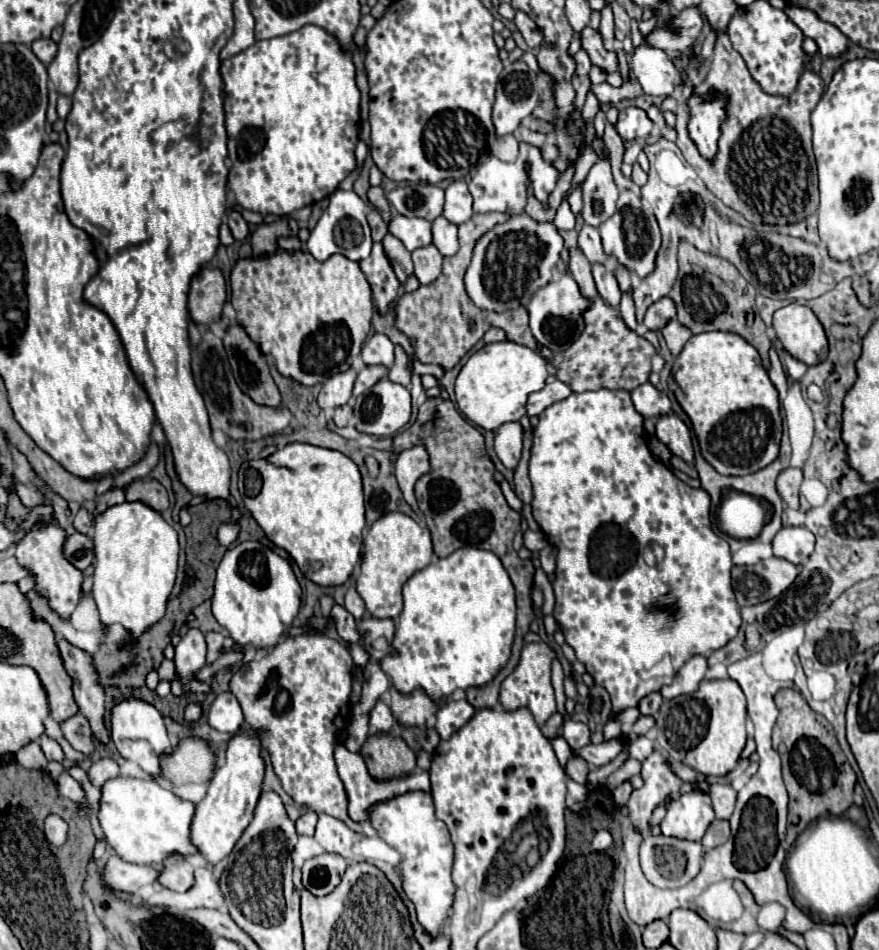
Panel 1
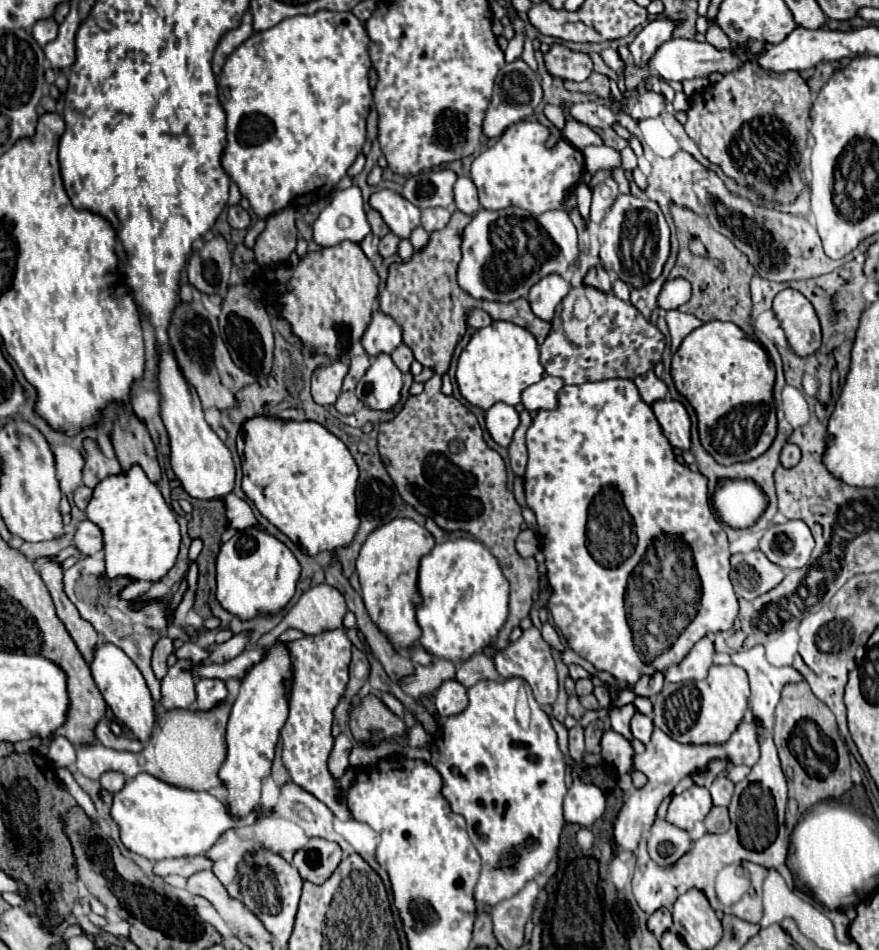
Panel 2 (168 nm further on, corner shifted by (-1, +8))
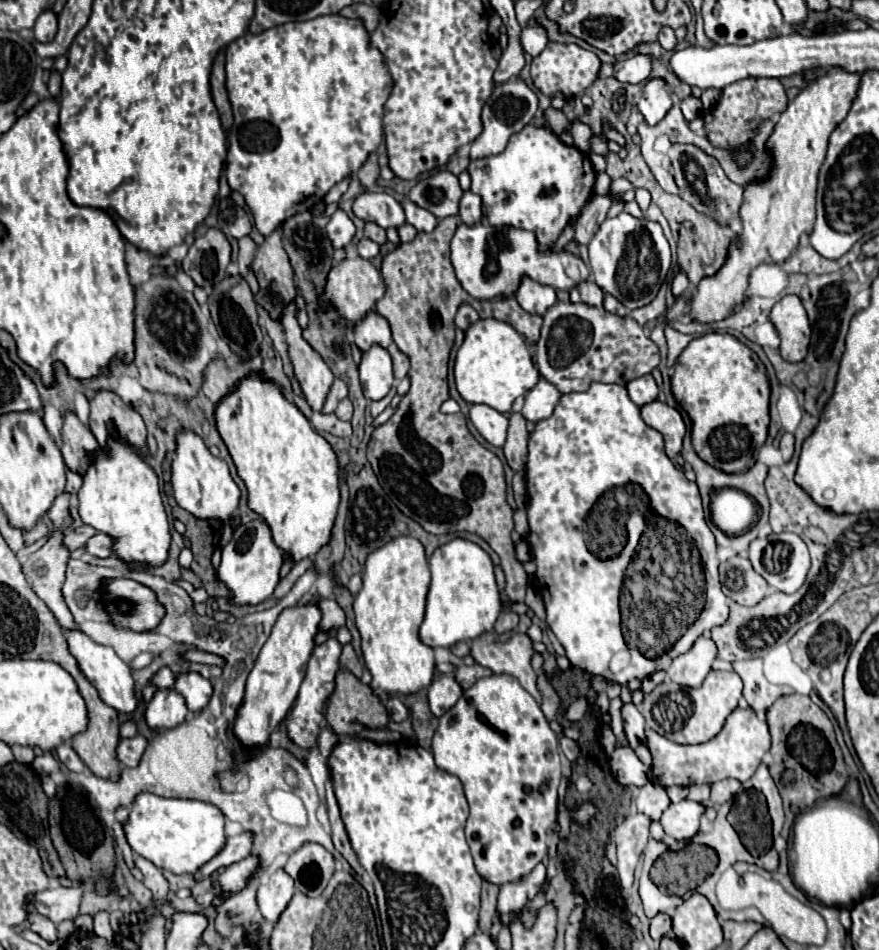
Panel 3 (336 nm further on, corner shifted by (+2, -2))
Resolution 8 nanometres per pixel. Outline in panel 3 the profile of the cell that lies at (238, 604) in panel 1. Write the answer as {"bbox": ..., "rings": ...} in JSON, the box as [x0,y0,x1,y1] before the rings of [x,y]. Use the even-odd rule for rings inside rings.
{"bbox":[218,517,282,605],"rings":[[[262,517],[242,523],[234,529],[232,539],[222,549],[222,563],[218,567],[218,579],[228,585],[232,591],[232,603],[236,605],[256,605],[264,599],[272,597],[274,587],[280,581],[282,567],[282,551],[276,547],[270,527]]]}

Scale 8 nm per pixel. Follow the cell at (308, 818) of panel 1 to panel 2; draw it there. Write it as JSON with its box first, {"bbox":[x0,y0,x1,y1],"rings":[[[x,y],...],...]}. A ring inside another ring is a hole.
{"bbox":[111,773,279,861],"rings":[[[139,773],[133,779],[125,781],[125,787],[113,795],[111,803],[111,819],[119,825],[121,831],[121,843],[125,849],[143,855],[151,861],[167,859],[167,857],[189,857],[189,855],[203,855],[207,849],[211,849],[217,839],[230,829],[235,829],[239,836],[246,839],[248,836],[257,837],[263,842],[256,819],[268,817],[271,809],[276,804],[274,793],[279,793],[271,775],[263,779],[261,794],[261,809],[253,812],[245,818],[236,818],[225,813],[225,805],[215,799],[213,795],[205,791],[191,791],[183,787],[169,785],[167,781],[161,781],[149,773]]]}

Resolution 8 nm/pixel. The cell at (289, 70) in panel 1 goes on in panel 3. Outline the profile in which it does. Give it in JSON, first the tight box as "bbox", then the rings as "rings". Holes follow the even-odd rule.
{"bbox":[226,15,394,237],"rings":[[[322,15],[322,17],[310,19],[310,21],[284,23],[284,25],[266,29],[258,35],[246,33],[244,37],[232,41],[226,47],[226,89],[228,89],[228,97],[232,103],[232,111],[234,111],[234,127],[230,133],[230,149],[228,149],[228,157],[226,157],[226,177],[228,177],[230,189],[242,193],[242,197],[246,199],[246,205],[250,207],[250,211],[254,215],[254,223],[264,237],[270,235],[274,229],[278,229],[288,217],[292,217],[300,211],[308,211],[310,207],[320,203],[324,199],[324,195],[338,181],[358,173],[358,169],[366,163],[368,155],[374,153],[382,141],[384,103],[392,91],[392,85],[394,85],[394,81],[392,81],[388,67],[384,63],[384,55],[376,47],[370,45],[370,35],[364,29],[360,19],[346,19],[342,15]]]}

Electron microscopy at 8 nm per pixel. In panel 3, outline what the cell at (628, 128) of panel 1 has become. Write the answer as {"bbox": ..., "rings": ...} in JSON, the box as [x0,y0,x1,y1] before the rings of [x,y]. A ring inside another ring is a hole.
{"bbox":[638,77,672,125],"rings":[[[650,77],[644,87],[638,101],[638,109],[644,115],[648,125],[656,125],[672,107],[672,93],[666,87],[664,79]]]}

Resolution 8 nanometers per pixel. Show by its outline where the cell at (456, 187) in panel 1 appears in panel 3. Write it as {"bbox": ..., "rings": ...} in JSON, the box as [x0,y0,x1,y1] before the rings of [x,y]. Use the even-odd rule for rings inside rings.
{"bbox":[460,191,484,225],"rings":[[[466,191],[460,203],[460,219],[466,225],[478,225],[484,221],[484,213],[482,213],[482,199],[480,195]]]}

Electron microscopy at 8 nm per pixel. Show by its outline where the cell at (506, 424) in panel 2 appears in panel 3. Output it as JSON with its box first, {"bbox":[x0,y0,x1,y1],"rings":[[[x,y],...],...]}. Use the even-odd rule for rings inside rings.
{"bbox":[470,405,508,447],"rings":[[[470,405],[470,419],[474,427],[482,433],[484,439],[488,439],[492,445],[502,447],[506,441],[506,429],[508,429],[508,419],[498,413],[496,409],[488,405]]]}

